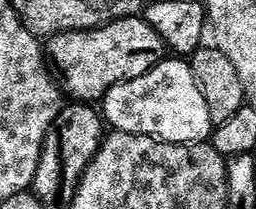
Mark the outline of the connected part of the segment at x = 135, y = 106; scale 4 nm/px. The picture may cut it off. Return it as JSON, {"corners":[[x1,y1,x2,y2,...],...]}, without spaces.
{"corners":[[177,56,166,57,151,72,135,80,115,84,105,93,103,118,116,132,157,138,171,144,199,144,209,142,215,129,211,112,191,76,188,61]]}

